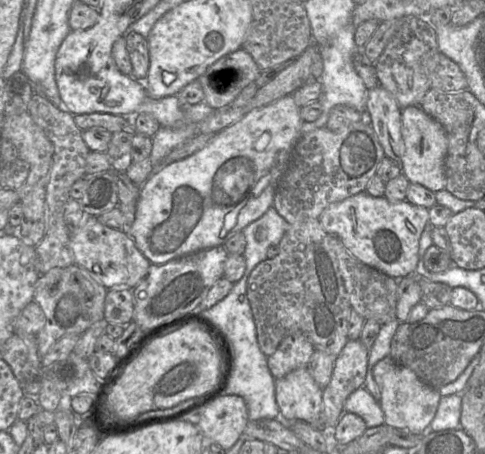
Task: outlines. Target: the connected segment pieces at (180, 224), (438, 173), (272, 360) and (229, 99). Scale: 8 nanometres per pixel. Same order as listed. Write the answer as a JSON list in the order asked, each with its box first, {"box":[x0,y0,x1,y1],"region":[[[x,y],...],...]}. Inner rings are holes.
[{"box":[124,95,303,264],"region":[[[286,95],[276,102],[261,108],[250,111],[239,121],[226,127],[215,134],[214,138],[201,150],[193,155],[165,165],[159,172],[153,173],[141,186],[138,201],[136,203],[135,219],[129,229],[124,232],[133,239],[136,247],[150,261],[151,264],[165,264],[166,262],[191,254],[200,250],[224,245],[234,234],[242,231],[248,224],[260,218],[270,207],[273,206],[273,199],[277,184],[285,169],[288,166],[294,144],[301,136],[303,121],[300,117],[300,108],[296,105],[293,95]]]},{"box":[401,105,448,192],"region":[[[419,105],[403,108],[401,121],[401,134],[404,142],[402,173],[410,183],[421,184],[433,192],[445,189],[445,157],[448,139],[444,127],[425,113]]]},{"box":[267,332,315,379],"region":[[[289,332],[275,352],[267,357],[268,368],[277,379],[289,372],[307,367],[315,351],[313,344],[300,332]]]},{"box":[198,48,261,109],"region":[[[242,48],[217,60],[198,77],[202,86],[204,100],[212,109],[222,109],[230,106],[239,93],[250,83],[255,83],[261,69],[249,53]]]}]

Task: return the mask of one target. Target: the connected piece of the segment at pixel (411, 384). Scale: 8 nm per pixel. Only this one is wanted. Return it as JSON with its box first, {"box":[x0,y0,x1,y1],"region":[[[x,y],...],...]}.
{"box":[373,356,442,434],"region":[[[390,356],[376,363],[373,375],[381,394],[380,406],[385,415],[385,424],[398,430],[425,434],[442,397],[439,388],[424,383],[412,370],[396,363]]]}

